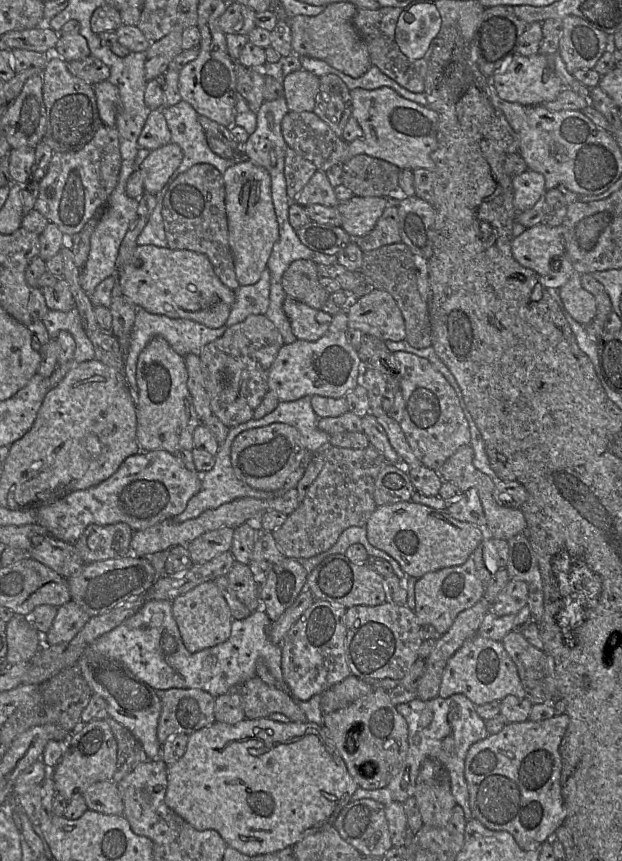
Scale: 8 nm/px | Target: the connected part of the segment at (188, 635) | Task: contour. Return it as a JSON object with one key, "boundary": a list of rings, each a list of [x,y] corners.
{"boundary":[[[213,581],[202,583],[172,601],[172,614],[181,639],[190,653],[196,653],[225,642],[233,621],[230,608]]]}

